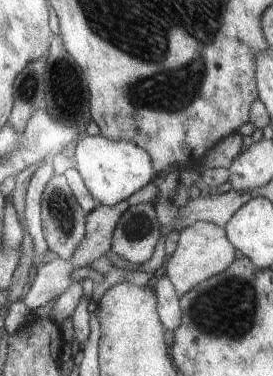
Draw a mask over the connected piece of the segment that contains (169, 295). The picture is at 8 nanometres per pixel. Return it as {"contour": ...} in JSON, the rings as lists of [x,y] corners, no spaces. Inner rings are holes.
{"contour":[[[167,275],[156,282],[154,294],[157,295],[158,312],[164,327],[170,331],[176,330],[182,324],[181,298]]]}

